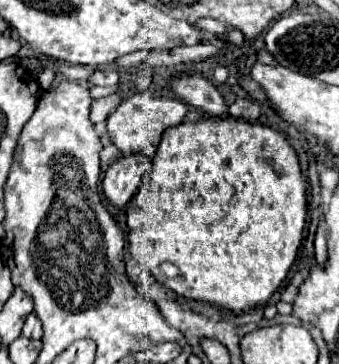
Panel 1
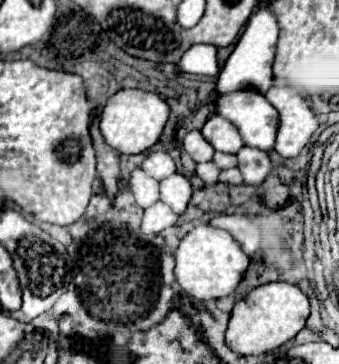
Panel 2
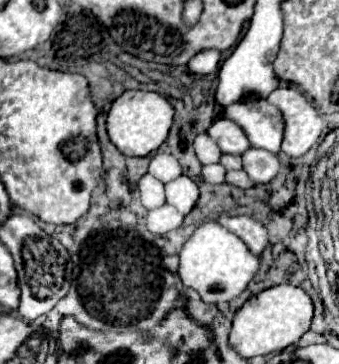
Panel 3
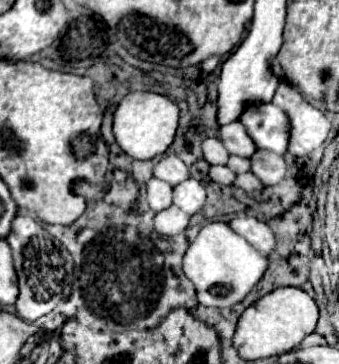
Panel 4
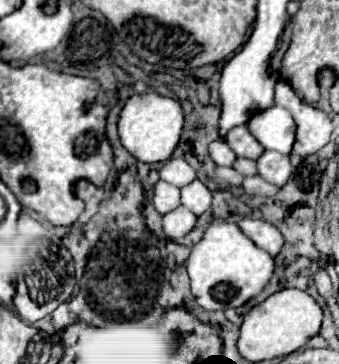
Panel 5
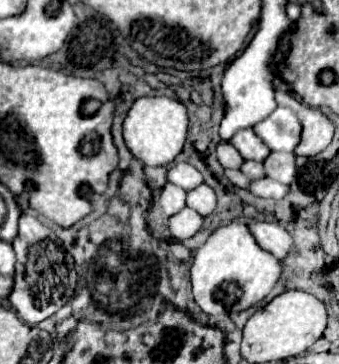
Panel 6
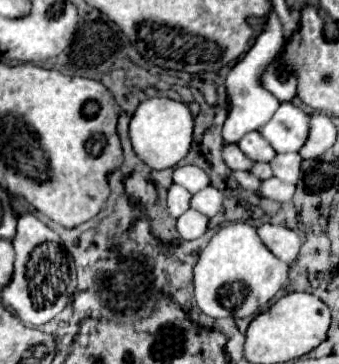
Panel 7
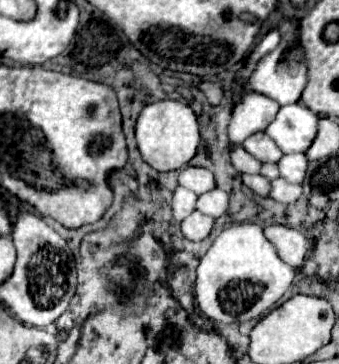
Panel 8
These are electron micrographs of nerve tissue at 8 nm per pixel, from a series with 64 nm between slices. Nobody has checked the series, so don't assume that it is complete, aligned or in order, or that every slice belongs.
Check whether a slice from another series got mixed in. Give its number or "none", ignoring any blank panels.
1

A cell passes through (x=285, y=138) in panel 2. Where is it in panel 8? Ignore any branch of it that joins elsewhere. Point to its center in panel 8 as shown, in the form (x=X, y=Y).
(x=329, y=141)

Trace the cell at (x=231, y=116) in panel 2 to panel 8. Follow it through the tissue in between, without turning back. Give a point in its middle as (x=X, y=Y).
(x=296, y=127)

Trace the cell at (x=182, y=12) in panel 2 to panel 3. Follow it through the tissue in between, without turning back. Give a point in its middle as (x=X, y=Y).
(x=194, y=8)

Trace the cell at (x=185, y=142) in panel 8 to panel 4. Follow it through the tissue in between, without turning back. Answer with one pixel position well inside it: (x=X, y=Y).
(x=145, y=123)

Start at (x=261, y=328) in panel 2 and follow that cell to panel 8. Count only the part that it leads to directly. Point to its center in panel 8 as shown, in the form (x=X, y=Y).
(x=303, y=325)

